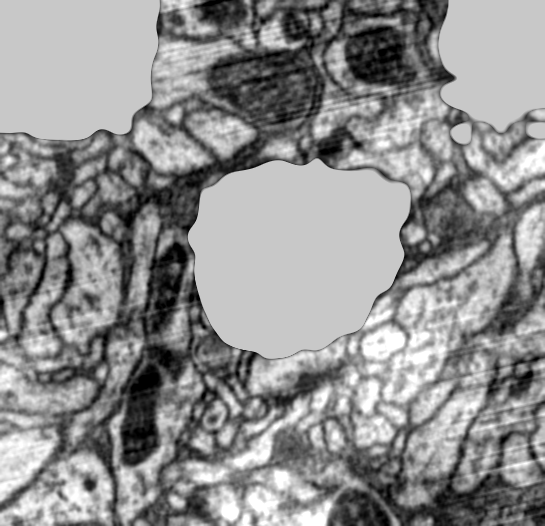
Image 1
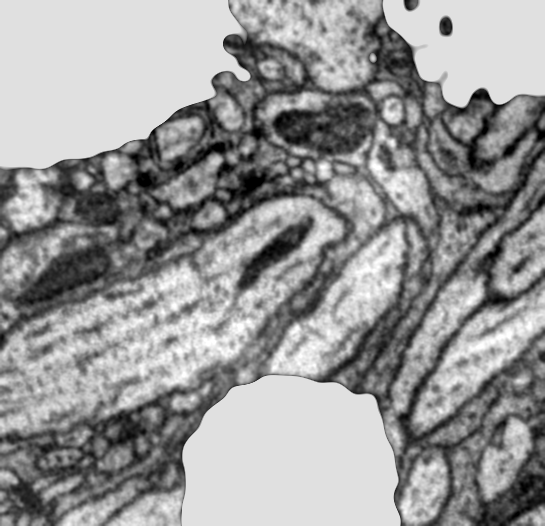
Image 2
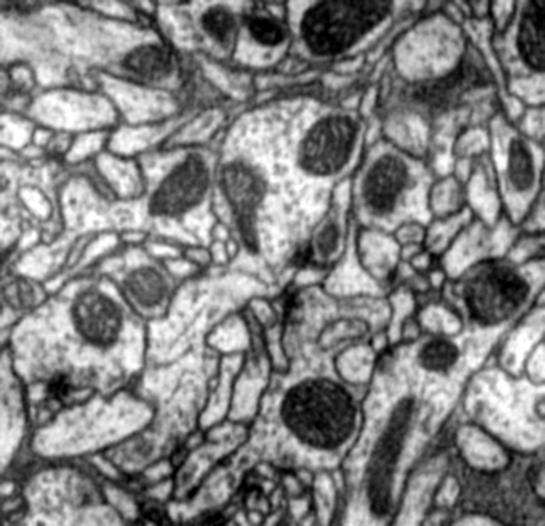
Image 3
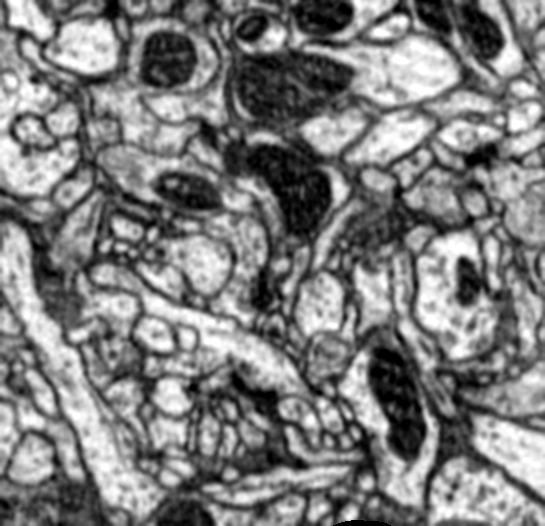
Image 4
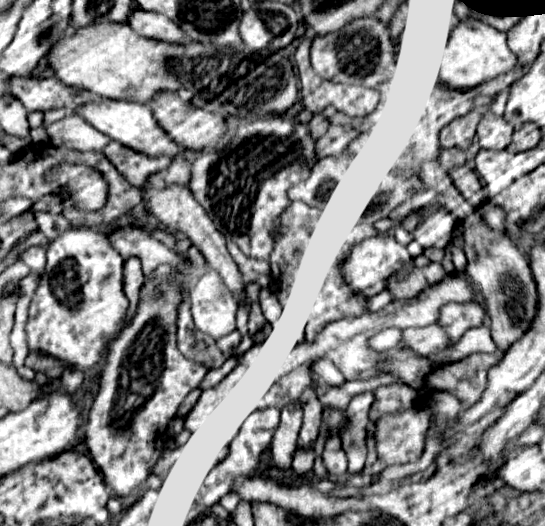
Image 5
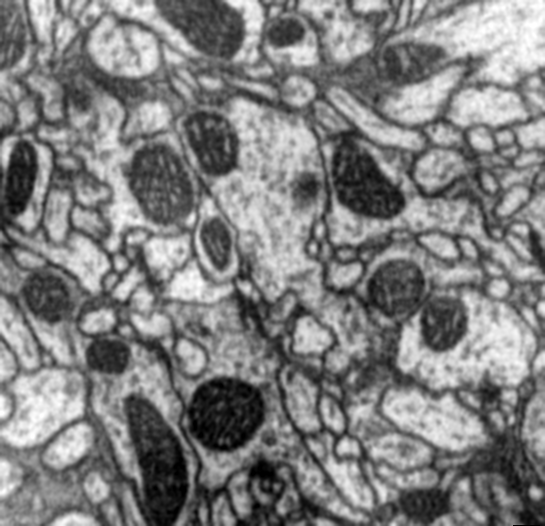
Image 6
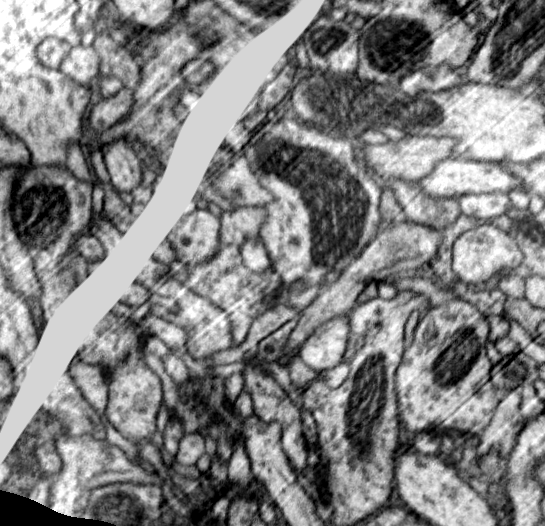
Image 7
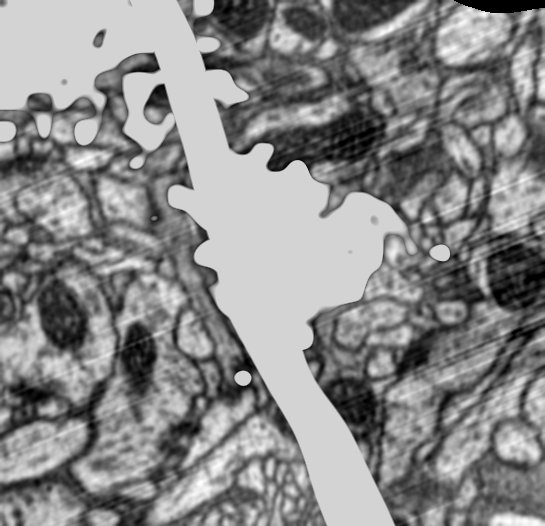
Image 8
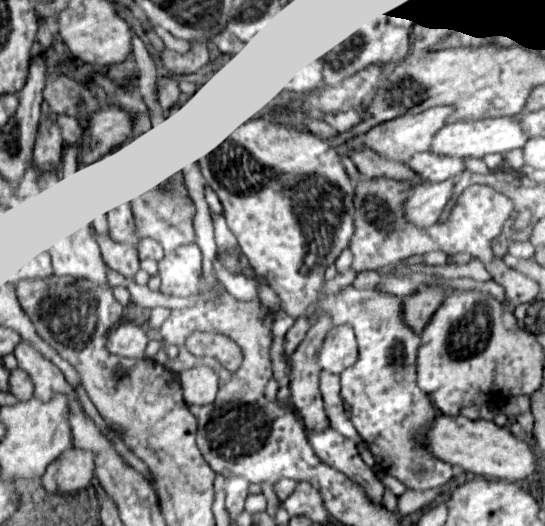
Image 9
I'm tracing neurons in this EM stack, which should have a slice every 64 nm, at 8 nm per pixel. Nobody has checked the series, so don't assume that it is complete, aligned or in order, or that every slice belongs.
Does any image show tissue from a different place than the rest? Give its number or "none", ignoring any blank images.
2

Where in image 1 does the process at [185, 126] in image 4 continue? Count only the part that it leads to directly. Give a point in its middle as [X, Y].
[377, 55]

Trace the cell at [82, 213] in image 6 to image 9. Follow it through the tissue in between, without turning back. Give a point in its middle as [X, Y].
[123, 259]

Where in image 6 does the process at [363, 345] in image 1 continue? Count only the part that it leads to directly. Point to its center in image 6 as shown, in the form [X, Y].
[102, 320]

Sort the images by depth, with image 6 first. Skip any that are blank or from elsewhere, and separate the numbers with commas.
6, 3, 9, 8, 7, 5, 4, 1

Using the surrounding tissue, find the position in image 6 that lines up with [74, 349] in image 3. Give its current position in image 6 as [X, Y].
[470, 349]

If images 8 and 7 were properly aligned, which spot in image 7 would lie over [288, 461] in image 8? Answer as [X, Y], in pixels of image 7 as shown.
[205, 450]

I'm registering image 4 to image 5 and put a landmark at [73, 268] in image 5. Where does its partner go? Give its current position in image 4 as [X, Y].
[459, 273]

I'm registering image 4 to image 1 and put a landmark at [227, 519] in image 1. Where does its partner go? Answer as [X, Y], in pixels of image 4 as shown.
[317, 519]

